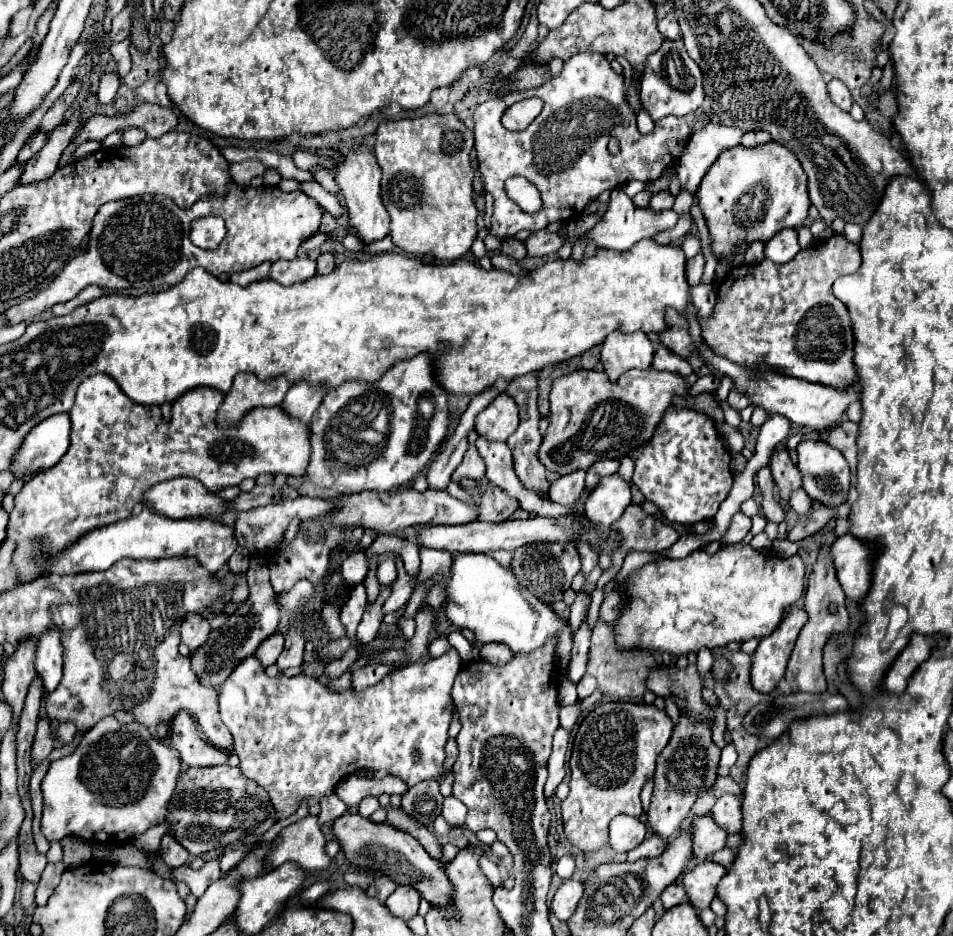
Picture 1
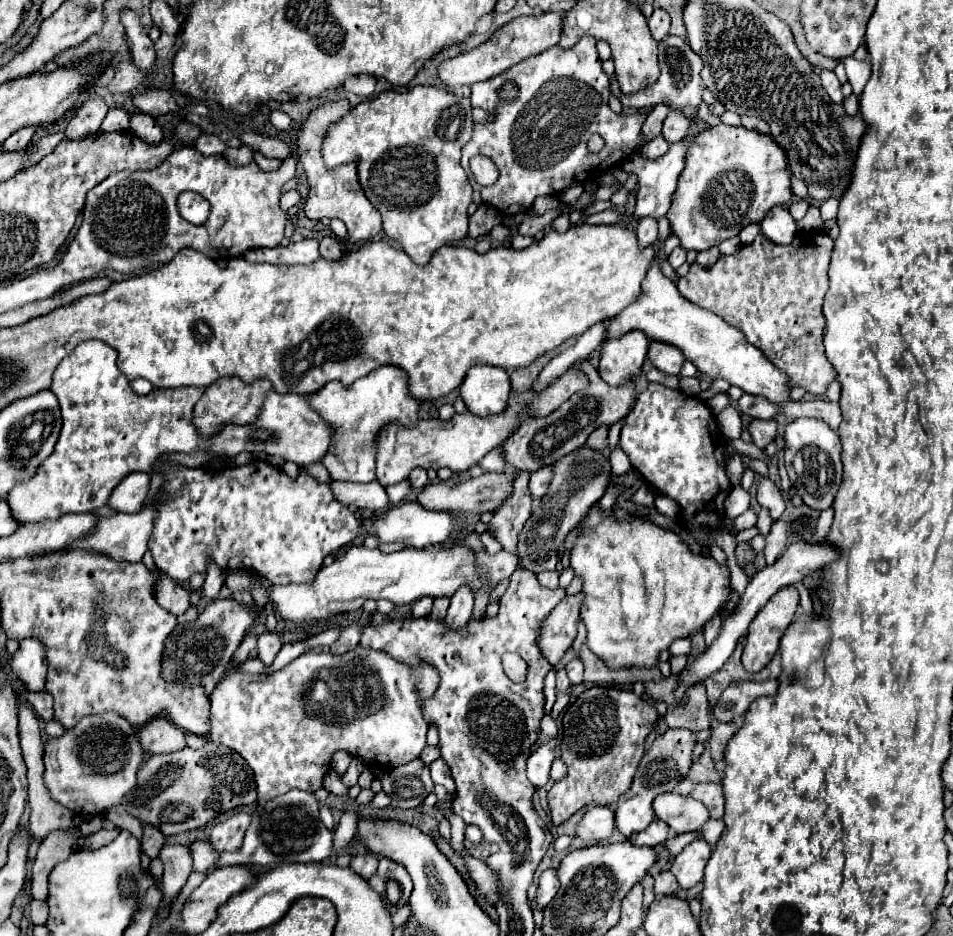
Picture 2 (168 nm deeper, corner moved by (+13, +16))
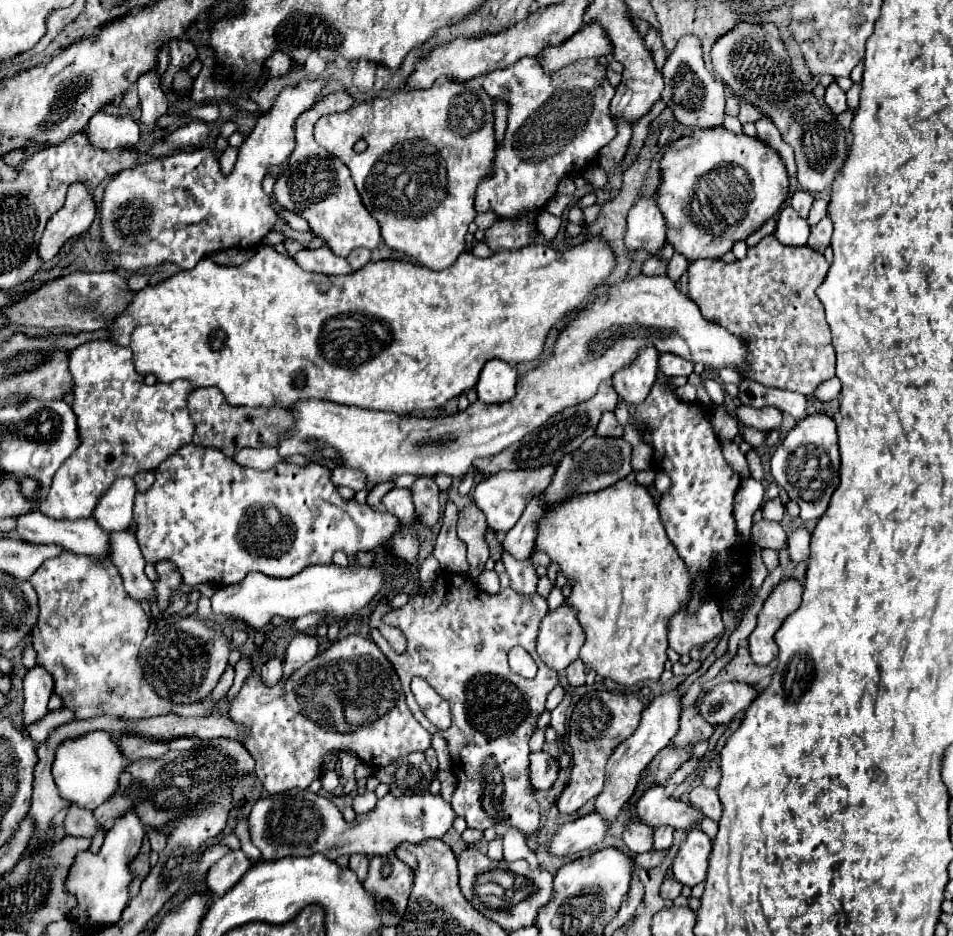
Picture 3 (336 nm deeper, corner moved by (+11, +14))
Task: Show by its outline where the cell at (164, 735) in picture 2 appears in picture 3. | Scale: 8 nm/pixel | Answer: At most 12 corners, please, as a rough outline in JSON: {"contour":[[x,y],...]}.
{"contour":[[123,734],[119,746],[131,762],[161,758],[167,742]]}

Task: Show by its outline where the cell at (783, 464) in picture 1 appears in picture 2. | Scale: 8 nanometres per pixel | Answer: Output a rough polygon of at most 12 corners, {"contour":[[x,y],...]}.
{"contour":[[753,418],[749,434],[757,448],[765,448],[777,436],[773,418]]}

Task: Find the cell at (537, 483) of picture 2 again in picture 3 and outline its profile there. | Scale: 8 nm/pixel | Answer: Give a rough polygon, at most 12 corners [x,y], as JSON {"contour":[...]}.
{"contour":[[535,496],[523,518],[507,532],[503,546],[517,558],[535,548],[541,498]]}

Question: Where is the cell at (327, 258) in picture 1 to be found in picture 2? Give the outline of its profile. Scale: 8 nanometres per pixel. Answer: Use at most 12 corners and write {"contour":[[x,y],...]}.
{"contour":[[333,234],[321,240],[323,258],[341,260],[345,250]]}

